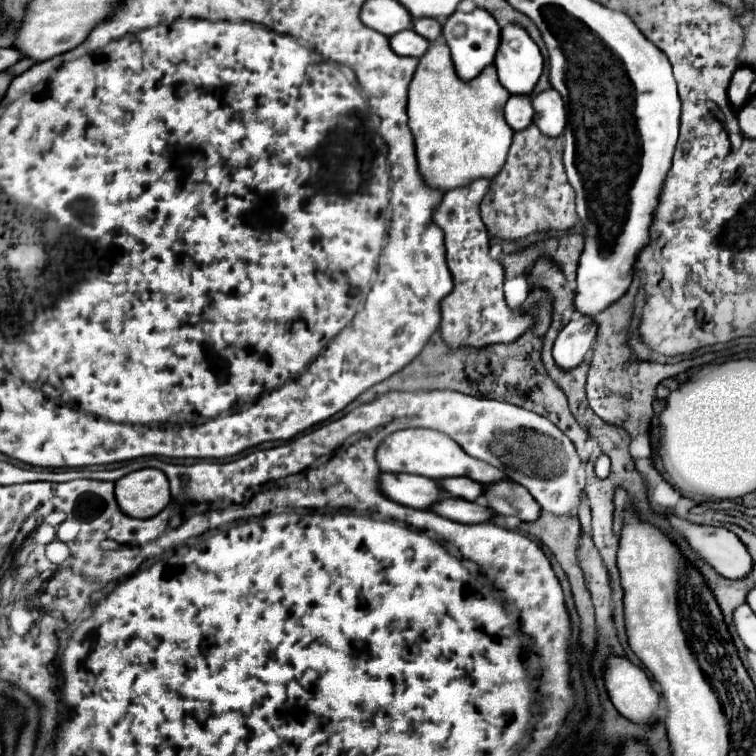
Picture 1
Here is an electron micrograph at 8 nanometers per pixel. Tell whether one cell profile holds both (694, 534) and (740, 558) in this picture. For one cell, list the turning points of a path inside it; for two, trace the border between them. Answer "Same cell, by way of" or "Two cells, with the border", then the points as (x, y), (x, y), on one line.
Same cell, by way of (717, 549)

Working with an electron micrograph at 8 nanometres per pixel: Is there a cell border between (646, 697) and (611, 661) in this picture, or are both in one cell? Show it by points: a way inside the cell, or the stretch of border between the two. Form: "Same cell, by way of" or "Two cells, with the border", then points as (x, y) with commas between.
Same cell, by way of (629, 679)

